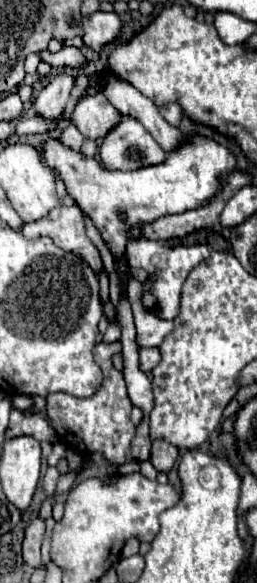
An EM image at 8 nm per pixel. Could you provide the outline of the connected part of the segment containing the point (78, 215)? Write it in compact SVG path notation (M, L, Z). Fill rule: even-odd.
M60 204L60 206L52 208L50 214L44 216L42 220L22 224L20 234L26 236L28 240L36 240L42 236L52 238L54 244L60 246L62 250L82 256L92 266L92 270L98 274L102 268L102 260L84 230L86 228L84 228L82 210L78 206L68 208L68 206Z

